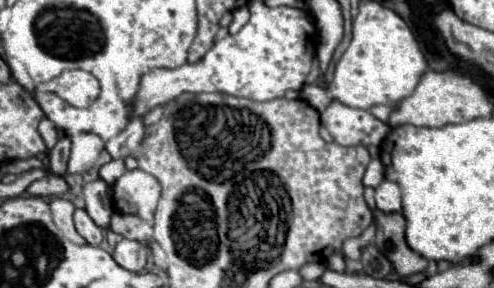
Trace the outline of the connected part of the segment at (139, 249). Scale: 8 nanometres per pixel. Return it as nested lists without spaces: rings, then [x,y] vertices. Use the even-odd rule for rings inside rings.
[[[122,238],[112,252],[114,260],[128,272],[140,272],[148,262],[148,252],[140,242]]]

